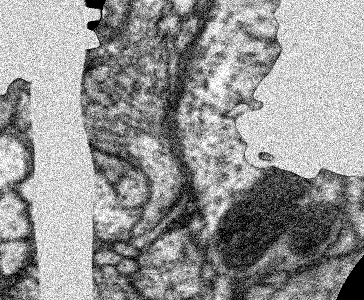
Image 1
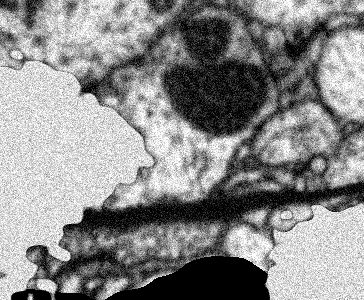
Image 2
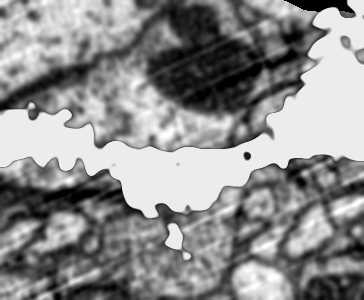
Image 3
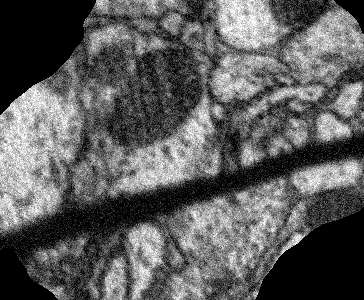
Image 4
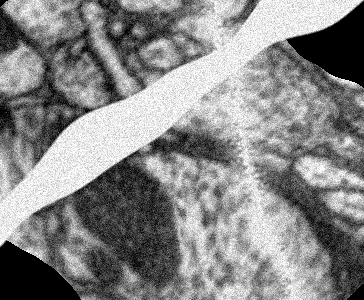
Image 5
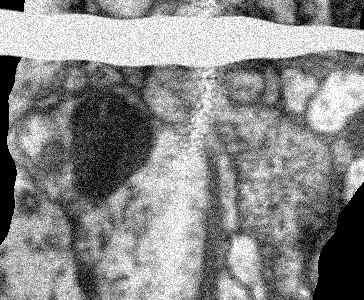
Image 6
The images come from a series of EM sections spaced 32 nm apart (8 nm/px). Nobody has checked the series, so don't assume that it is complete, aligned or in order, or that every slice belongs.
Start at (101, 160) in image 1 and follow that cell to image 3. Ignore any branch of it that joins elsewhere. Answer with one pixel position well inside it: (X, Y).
(246, 230)

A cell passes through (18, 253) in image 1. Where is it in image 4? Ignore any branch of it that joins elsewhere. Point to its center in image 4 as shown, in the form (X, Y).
(347, 104)

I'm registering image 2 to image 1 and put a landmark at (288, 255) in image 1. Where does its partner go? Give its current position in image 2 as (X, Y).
(237, 39)

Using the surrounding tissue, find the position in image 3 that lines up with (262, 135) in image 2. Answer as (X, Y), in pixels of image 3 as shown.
(259, 112)

